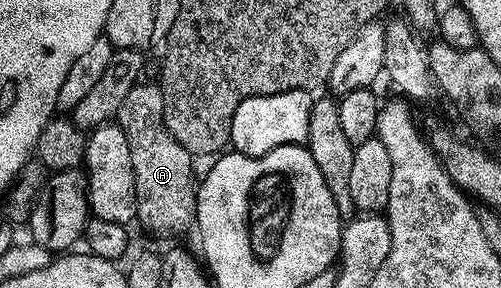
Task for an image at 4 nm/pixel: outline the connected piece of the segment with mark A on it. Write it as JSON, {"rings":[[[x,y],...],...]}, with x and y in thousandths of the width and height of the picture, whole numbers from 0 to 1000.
{"rings":[[[279,281],[248,337],[236,382],[232,438],[255,476],[263,531],[267,667],[275,701],[273,771],[299,816],[315,830],[347,830],[381,799],[391,760],[395,656],[385,552],[375,517],[335,462],[327,420],[327,344],[313,285]]]}

